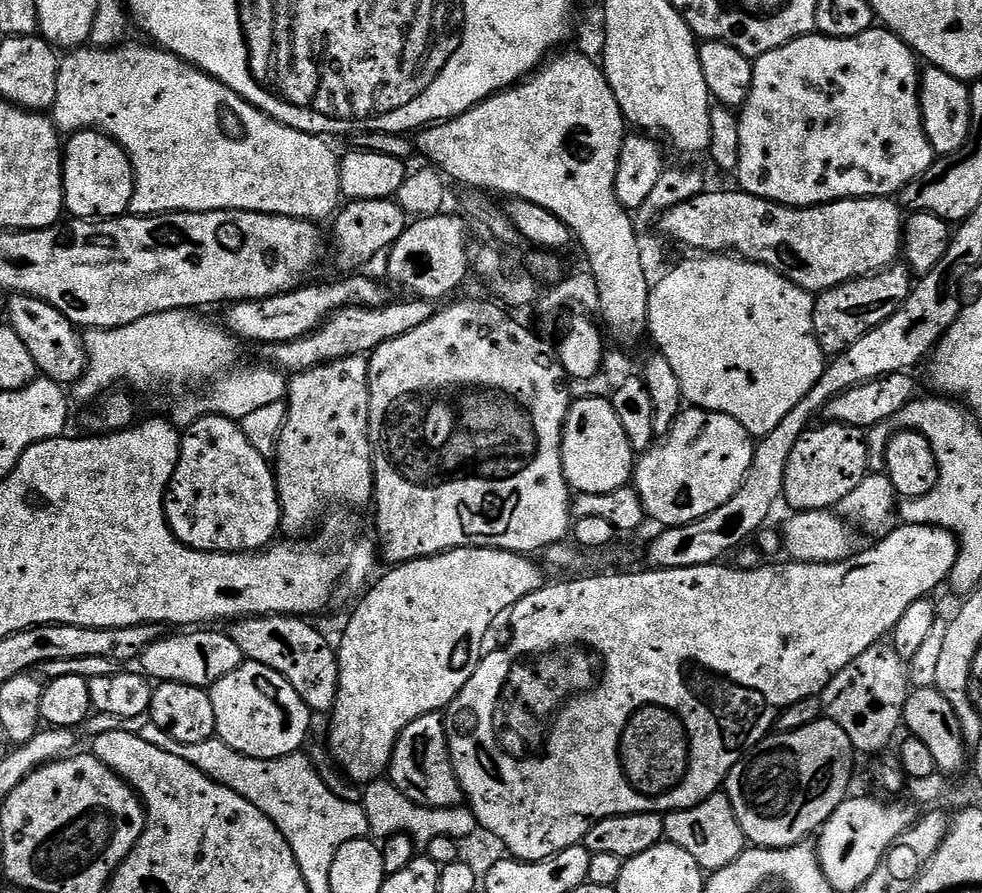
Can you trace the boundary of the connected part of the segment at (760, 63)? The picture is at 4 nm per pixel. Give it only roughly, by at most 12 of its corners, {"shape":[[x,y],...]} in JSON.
{"shape":[[883,26],[755,57],[739,187],[813,208],[932,164]]}

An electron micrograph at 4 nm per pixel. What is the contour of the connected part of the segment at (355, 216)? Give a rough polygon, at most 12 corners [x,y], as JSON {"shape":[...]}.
{"shape":[[395,199],[335,213],[336,268],[356,274],[387,253],[410,217]]}

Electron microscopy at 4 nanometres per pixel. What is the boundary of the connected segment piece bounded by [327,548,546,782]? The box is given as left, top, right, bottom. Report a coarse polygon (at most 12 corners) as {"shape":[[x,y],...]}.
{"shape":[[455,548],[389,567],[338,643],[328,752],[387,773],[447,709],[535,559]]}

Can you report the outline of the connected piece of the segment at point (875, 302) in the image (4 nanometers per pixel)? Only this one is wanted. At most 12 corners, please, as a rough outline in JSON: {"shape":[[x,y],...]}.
{"shape":[[897,262],[815,297],[814,334],[845,352],[904,305],[914,273]]}

